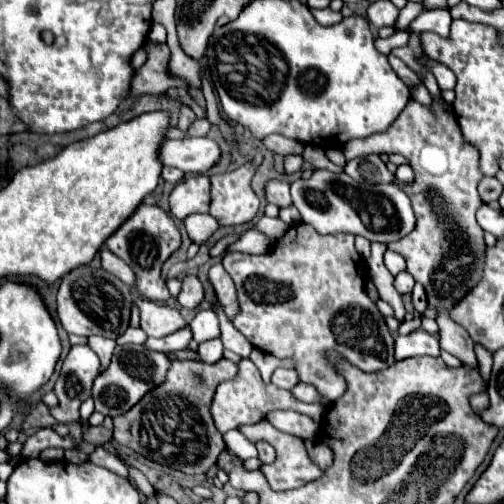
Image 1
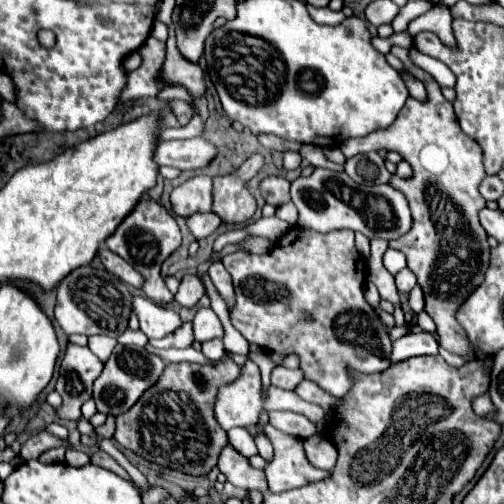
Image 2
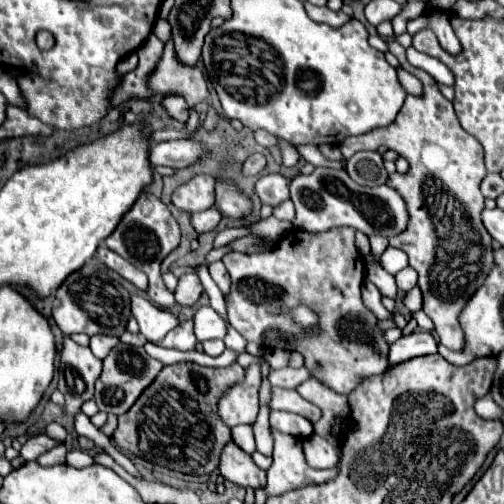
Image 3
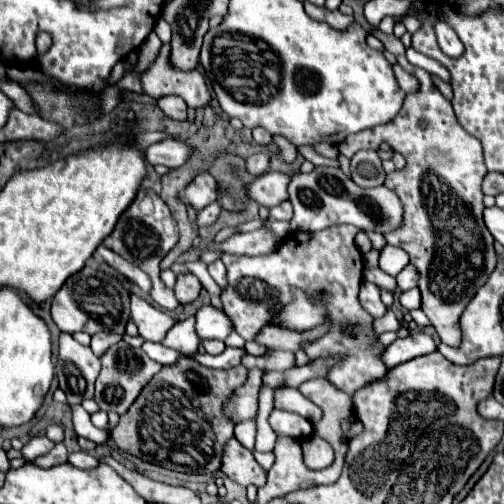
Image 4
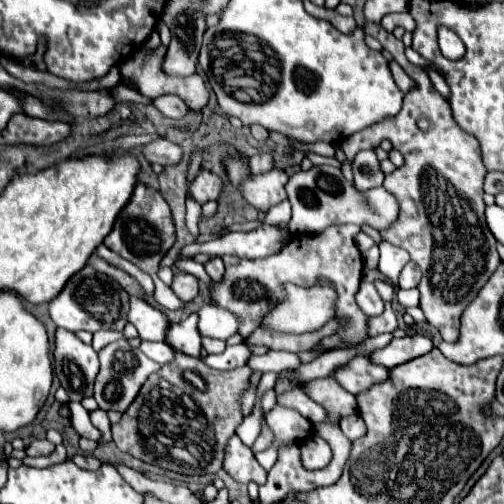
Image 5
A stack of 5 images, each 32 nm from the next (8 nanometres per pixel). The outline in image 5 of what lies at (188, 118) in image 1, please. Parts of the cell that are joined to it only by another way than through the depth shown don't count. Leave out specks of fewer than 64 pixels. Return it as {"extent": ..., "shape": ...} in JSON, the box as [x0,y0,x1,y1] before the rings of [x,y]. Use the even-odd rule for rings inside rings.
{"extent":[152,94,188,120],"shape":[[[168,94],[168,96],[158,96],[158,98],[154,98],[152,102],[154,102],[154,106],[156,106],[164,116],[174,118],[174,120],[184,118],[186,112],[188,112],[188,106],[186,106],[184,100],[178,98],[178,96],[170,96],[170,94]]]}

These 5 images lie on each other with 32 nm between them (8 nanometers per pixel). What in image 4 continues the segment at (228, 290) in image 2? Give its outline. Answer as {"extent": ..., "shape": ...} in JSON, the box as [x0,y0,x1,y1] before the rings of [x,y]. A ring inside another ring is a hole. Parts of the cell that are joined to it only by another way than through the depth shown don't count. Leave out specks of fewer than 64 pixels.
{"extent":[208,260,228,290],"shape":[[[222,260],[212,262],[212,264],[208,266],[208,270],[210,270],[210,276],[216,280],[216,284],[224,290],[224,288],[226,288],[226,284],[228,284],[228,280],[226,280],[226,268],[224,268]]]}

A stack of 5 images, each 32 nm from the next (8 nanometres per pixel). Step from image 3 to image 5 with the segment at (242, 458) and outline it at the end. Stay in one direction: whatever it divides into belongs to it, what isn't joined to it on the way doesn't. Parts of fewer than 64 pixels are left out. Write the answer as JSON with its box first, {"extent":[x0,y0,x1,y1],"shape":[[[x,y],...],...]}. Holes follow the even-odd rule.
{"extent":[224,436,266,486],"shape":[[[238,436],[230,438],[226,444],[226,456],[224,456],[224,470],[236,480],[236,482],[256,482],[262,486],[266,482],[266,470],[256,462],[252,450],[244,446]]]}

